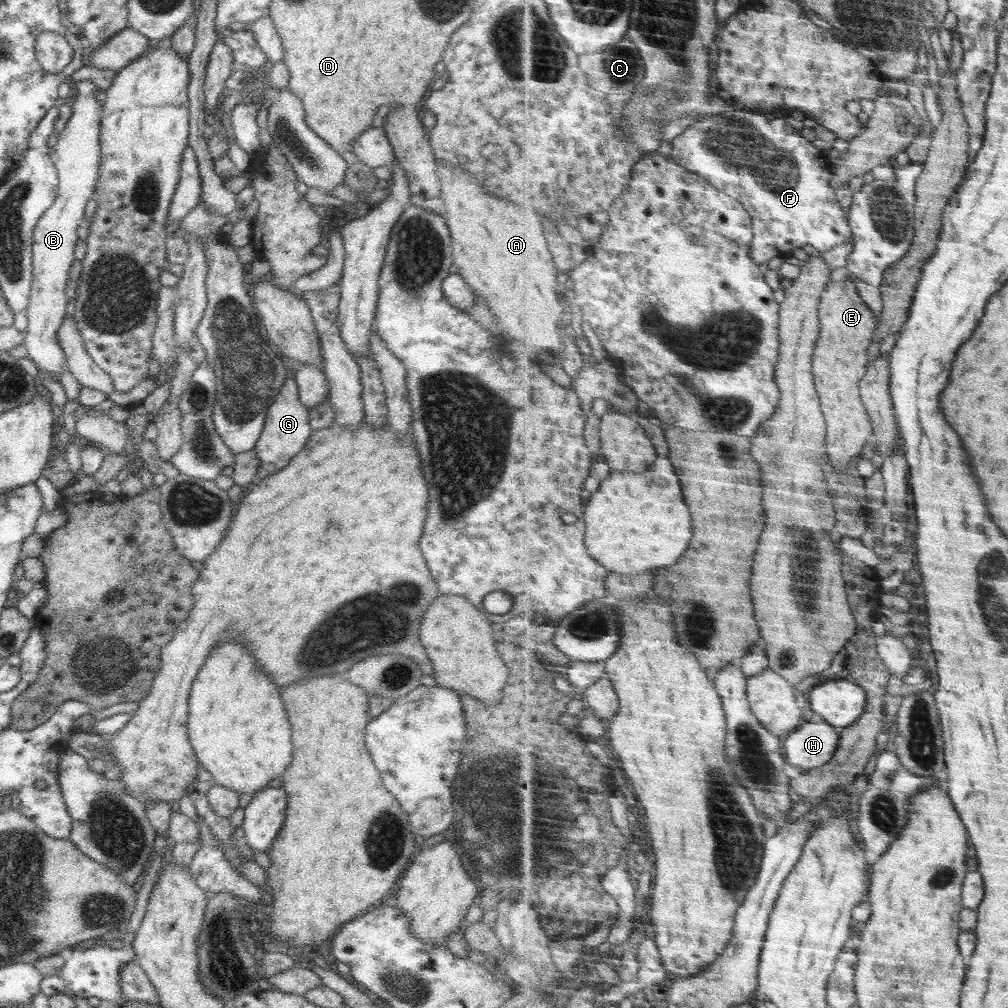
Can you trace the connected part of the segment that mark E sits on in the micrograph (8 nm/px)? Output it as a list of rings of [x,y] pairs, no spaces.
[[[852,276],[843,281],[831,281],[823,294],[820,316],[823,331],[815,354],[816,382],[829,429],[828,460],[832,466],[843,471],[850,467],[852,458],[860,456],[864,446],[874,436],[872,418],[864,404],[861,383],[870,367],[868,364],[872,363],[868,350],[874,342],[880,318],[864,300],[856,278]]]

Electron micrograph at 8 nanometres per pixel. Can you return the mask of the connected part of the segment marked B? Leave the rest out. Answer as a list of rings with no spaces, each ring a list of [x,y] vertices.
[[[81,80],[72,88],[72,116],[58,135],[57,144],[52,148],[54,166],[59,178],[58,193],[52,206],[38,219],[32,235],[33,279],[29,303],[25,308],[28,325],[24,332],[23,345],[28,350],[30,362],[50,372],[58,382],[63,368],[66,367],[64,351],[57,337],[57,330],[66,317],[68,297],[64,289],[71,283],[68,272],[75,260],[74,249],[79,239],[77,230],[86,217],[87,203],[93,198],[101,163],[101,106],[95,95],[97,89],[91,80]]]

